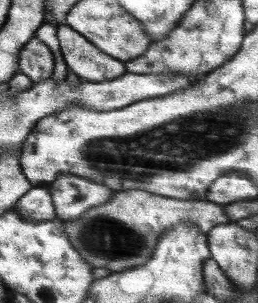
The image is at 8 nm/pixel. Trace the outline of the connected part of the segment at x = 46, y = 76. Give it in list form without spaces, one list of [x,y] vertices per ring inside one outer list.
[[[35,37],[24,51],[20,61],[23,73],[29,73],[29,77],[33,77],[36,83],[51,80],[56,76],[56,57],[47,43]]]

